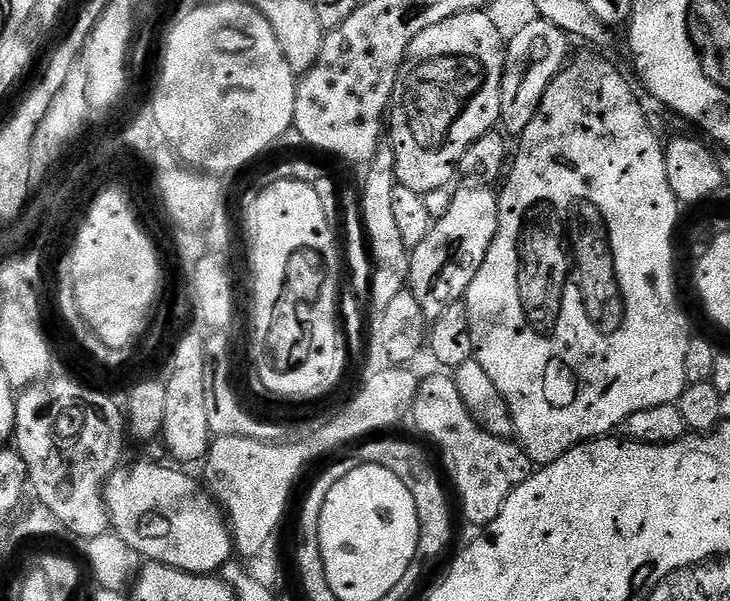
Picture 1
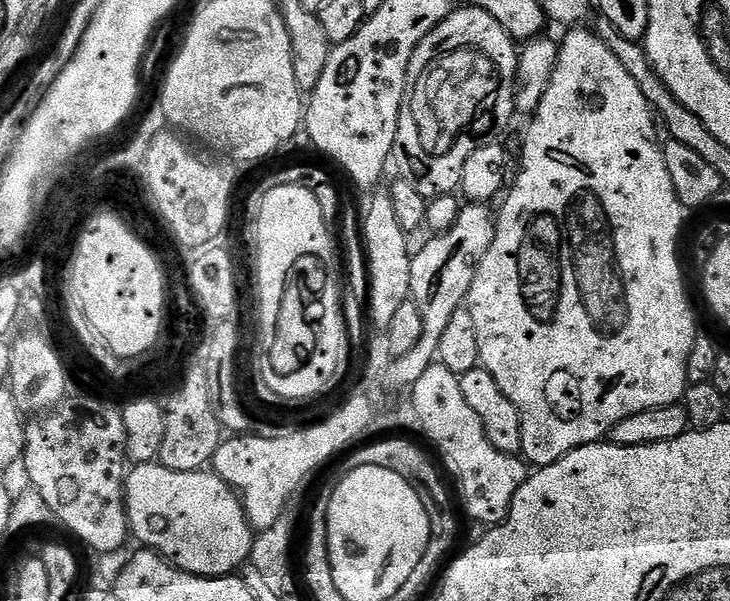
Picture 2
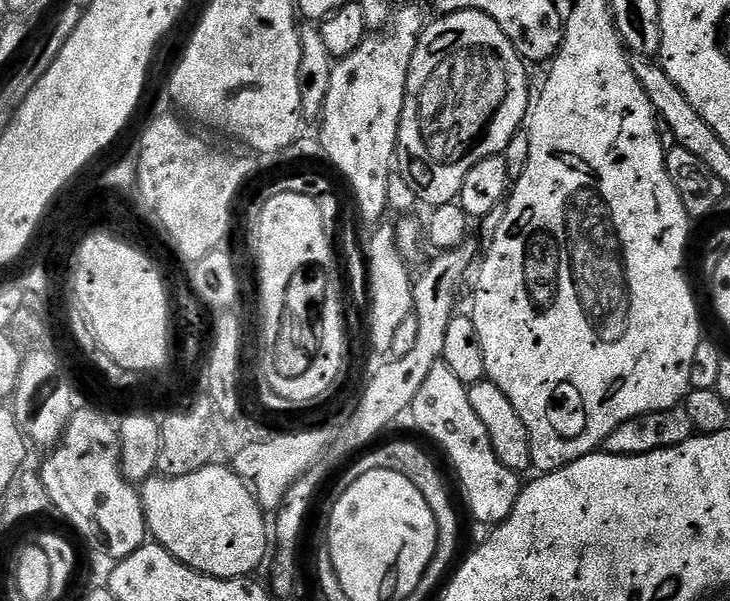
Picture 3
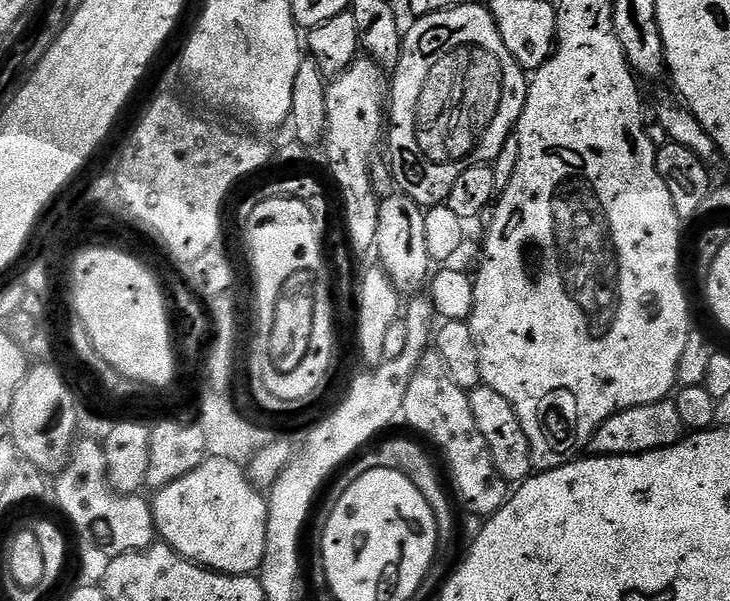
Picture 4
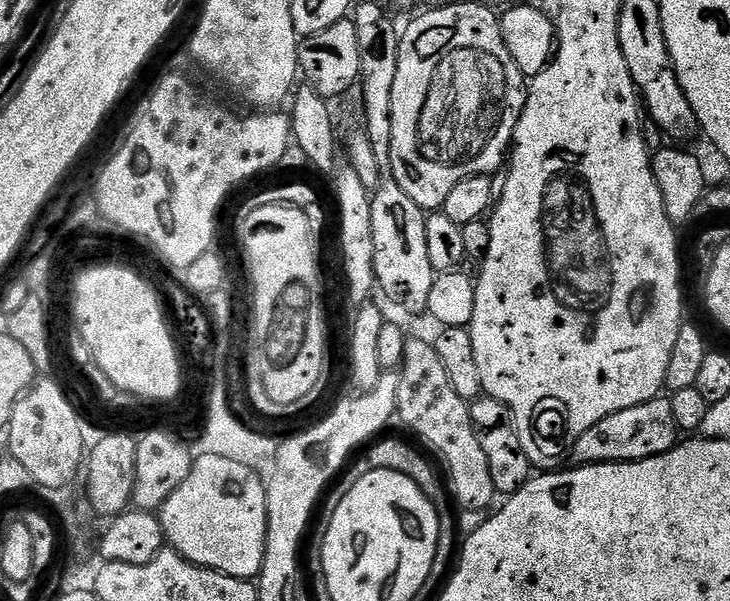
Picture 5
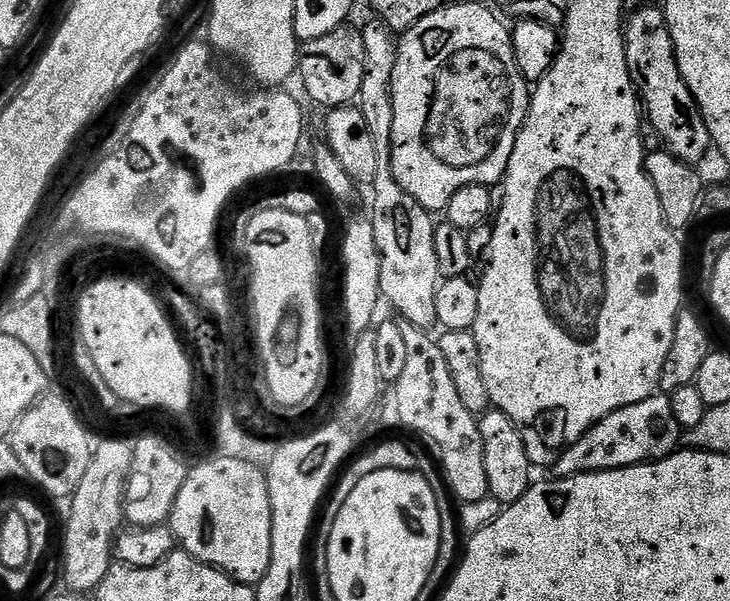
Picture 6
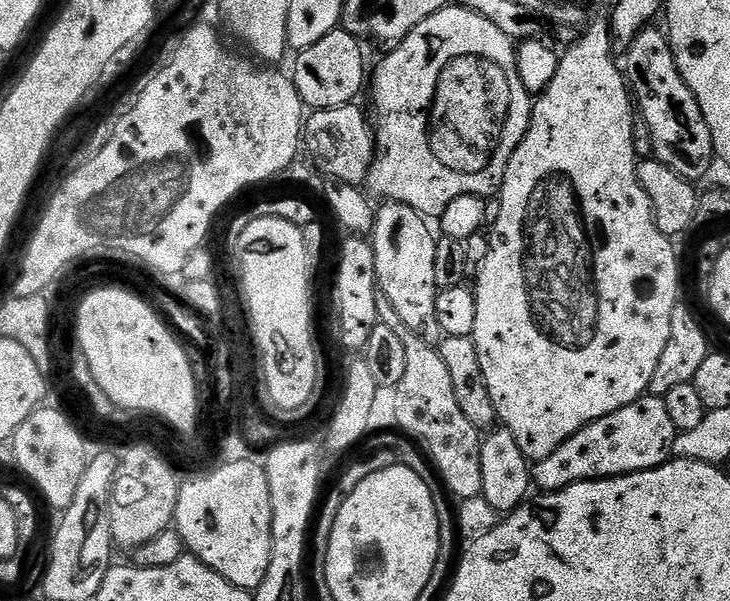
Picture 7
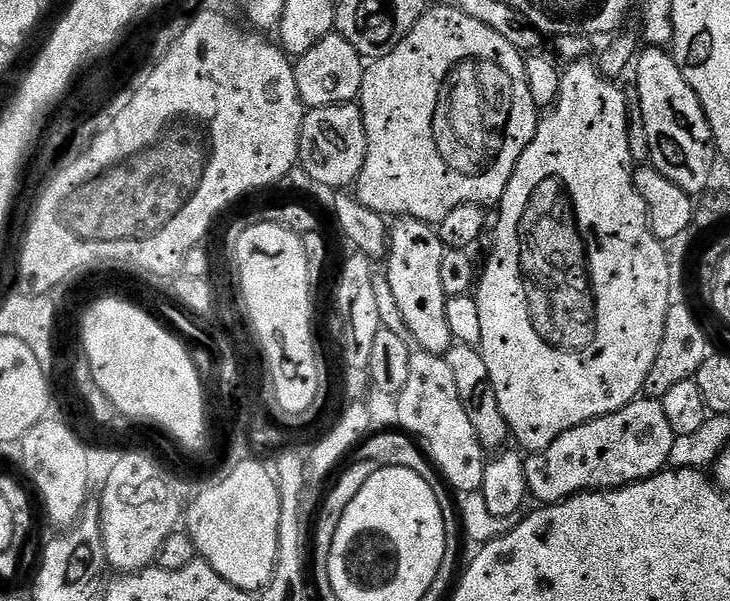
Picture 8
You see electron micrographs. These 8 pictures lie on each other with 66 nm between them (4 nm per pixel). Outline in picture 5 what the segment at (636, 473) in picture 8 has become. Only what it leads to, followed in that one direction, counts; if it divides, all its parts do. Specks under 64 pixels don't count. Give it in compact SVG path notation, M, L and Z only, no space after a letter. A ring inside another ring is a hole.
M650 398L641 404L632 404L630 410L610 412L606 418L586 428L570 446L573 465L581 464L625 464L635 460L654 458L666 454L676 447L681 439L680 427L674 422L671 399Z

